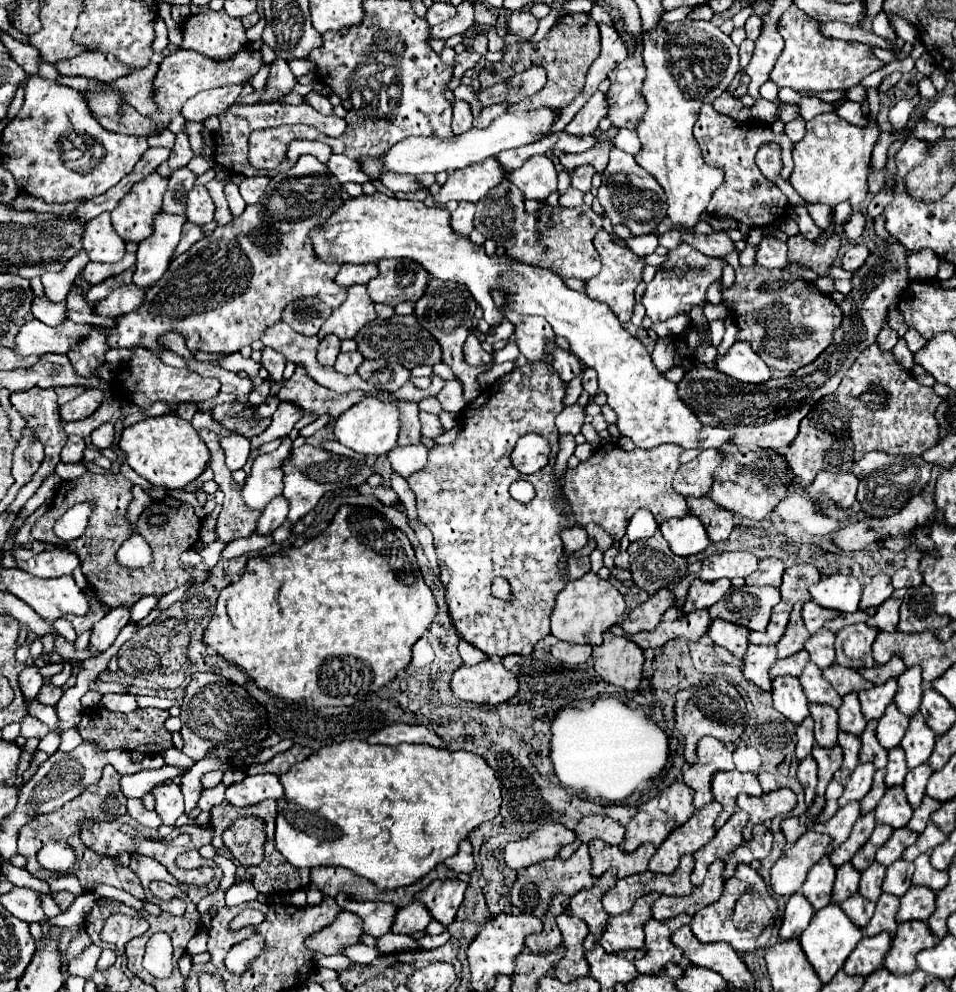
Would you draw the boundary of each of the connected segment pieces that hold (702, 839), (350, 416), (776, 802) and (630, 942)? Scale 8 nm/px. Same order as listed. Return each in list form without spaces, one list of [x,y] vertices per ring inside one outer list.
[[[716,801],[696,809],[692,817],[684,825],[676,827],[656,849],[654,857],[650,859],[650,871],[672,873],[678,867],[678,861],[682,855],[686,853],[692,855],[708,841],[712,841],[712,837],[716,835],[714,821],[720,815],[720,809],[722,805],[718,805]]]
[[[366,397],[360,403],[352,405],[334,421],[334,437],[344,447],[362,453],[362,455],[384,455],[396,447],[398,431],[400,431],[400,417],[398,409],[392,403],[382,403],[376,397]]]
[[[776,789],[776,791],[760,795],[760,797],[738,795],[736,803],[740,809],[744,809],[750,815],[748,825],[744,827],[744,839],[748,841],[752,837],[754,825],[766,823],[766,821],[774,819],[776,815],[788,813],[796,805],[796,797],[794,797],[794,791],[790,791],[790,789]]]
[[[648,893],[640,897],[630,911],[614,915],[608,919],[606,931],[600,939],[600,945],[614,953],[622,949],[642,949],[644,947],[644,925],[652,917],[652,903],[658,899],[658,893]]]

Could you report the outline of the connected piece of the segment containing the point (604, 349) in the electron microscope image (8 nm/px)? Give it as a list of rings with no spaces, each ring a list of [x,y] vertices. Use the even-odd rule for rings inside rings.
[[[384,193],[374,195],[360,195],[344,201],[330,219],[320,227],[310,231],[310,241],[314,245],[314,253],[320,261],[334,261],[334,263],[376,263],[378,259],[392,259],[392,257],[406,257],[416,263],[420,263],[424,269],[428,269],[430,275],[442,279],[442,281],[458,281],[466,285],[476,299],[476,303],[484,311],[484,319],[488,325],[496,327],[508,311],[518,311],[526,315],[540,315],[544,317],[556,335],[562,335],[570,341],[572,353],[586,363],[586,367],[596,369],[598,373],[598,385],[608,395],[608,405],[616,413],[616,427],[622,435],[630,437],[636,447],[640,449],[654,449],[664,443],[680,445],[682,449],[716,449],[722,457],[726,457],[724,445],[732,443],[734,433],[730,433],[724,427],[708,427],[698,421],[698,417],[692,413],[692,409],[682,403],[676,391],[676,383],[668,381],[664,373],[656,369],[656,365],[650,359],[650,353],[646,347],[626,329],[620,325],[618,317],[610,311],[610,307],[602,301],[590,299],[586,293],[572,291],[566,287],[566,283],[554,273],[548,273],[546,269],[538,269],[526,263],[512,263],[506,255],[488,257],[484,253],[482,245],[474,245],[468,237],[458,237],[450,229],[450,211],[446,207],[426,207],[422,201],[402,201],[396,197],[388,197]],[[488,287],[496,287],[500,291],[506,291],[506,303],[504,307],[496,307],[494,299],[488,291]]]

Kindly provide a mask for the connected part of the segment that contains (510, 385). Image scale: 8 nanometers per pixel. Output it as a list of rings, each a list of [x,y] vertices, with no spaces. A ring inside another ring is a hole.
[[[528,361],[522,367],[516,367],[512,373],[498,377],[490,387],[486,387],[472,403],[468,403],[460,413],[460,429],[456,441],[452,445],[436,445],[430,449],[430,457],[424,469],[412,473],[406,481],[416,495],[416,511],[418,519],[432,531],[438,567],[440,567],[440,581],[446,591],[448,615],[454,629],[486,653],[488,657],[506,657],[512,653],[520,653],[526,645],[536,645],[550,633],[550,613],[554,607],[554,597],[558,591],[564,589],[566,583],[580,579],[584,573],[590,571],[590,559],[574,559],[568,555],[566,571],[560,571],[558,559],[564,555],[564,543],[560,539],[560,531],[574,527],[576,521],[572,519],[572,507],[566,501],[564,513],[554,507],[554,497],[562,495],[554,475],[556,453],[558,453],[558,429],[554,425],[556,415],[564,409],[564,393],[566,383],[554,371],[554,367],[546,363],[532,363]],[[532,431],[542,431],[542,435],[550,441],[552,453],[550,463],[542,473],[522,475],[510,461],[510,453],[516,441]],[[516,479],[526,479],[534,485],[536,497],[530,503],[518,503],[510,497],[508,487]],[[494,577],[504,577],[514,591],[514,599],[504,603],[490,593],[490,585]]]

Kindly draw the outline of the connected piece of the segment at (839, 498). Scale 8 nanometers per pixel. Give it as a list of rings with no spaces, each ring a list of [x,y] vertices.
[[[822,471],[816,475],[814,483],[808,487],[810,493],[826,493],[830,495],[832,501],[842,505],[844,509],[852,507],[856,503],[856,489],[858,489],[858,477],[848,471],[848,473],[830,473]]]

